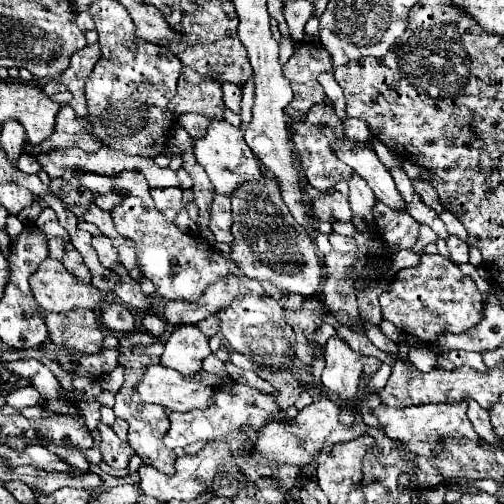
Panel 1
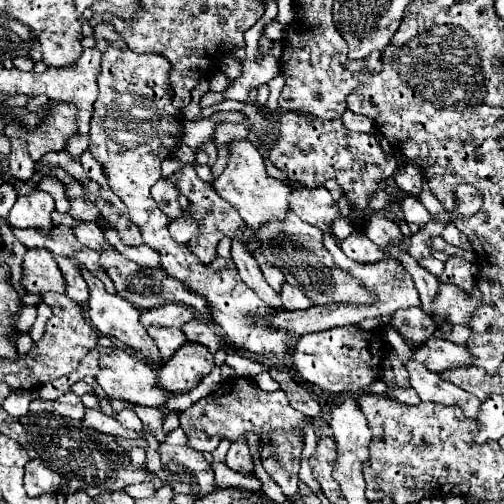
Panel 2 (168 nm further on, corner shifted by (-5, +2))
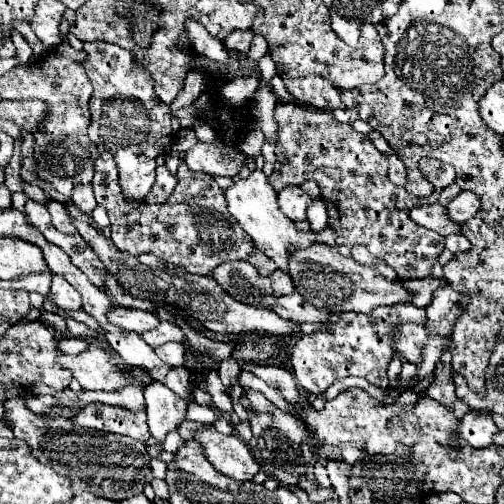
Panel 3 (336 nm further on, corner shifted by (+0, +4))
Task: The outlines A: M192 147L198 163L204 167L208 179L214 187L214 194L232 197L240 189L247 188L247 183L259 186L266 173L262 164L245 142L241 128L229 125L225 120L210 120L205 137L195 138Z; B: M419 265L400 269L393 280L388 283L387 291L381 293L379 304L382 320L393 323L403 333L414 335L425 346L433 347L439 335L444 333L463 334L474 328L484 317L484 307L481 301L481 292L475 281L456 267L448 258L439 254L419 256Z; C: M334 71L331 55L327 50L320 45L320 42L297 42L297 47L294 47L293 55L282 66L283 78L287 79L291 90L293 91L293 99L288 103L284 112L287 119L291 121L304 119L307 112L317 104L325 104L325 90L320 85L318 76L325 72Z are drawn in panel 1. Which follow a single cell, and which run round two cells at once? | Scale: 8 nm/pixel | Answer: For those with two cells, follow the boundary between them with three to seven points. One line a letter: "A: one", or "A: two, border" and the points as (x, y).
A: one
B: one
C: one

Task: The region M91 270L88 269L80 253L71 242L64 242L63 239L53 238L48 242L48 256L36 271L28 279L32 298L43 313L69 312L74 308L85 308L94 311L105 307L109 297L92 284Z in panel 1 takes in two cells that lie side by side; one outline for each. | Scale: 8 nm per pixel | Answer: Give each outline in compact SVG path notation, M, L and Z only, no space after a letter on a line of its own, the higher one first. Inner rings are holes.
M53 238L48 242L48 256L67 270L68 274L75 278L76 282L83 284L92 283L91 270L88 269L80 253L71 242L64 242L63 239Z
M49 256L42 261L28 281L31 287L32 298L35 299L43 313L54 312L64 314L64 312L69 312L74 308L98 311L101 307L107 305L105 301L109 299L104 292L97 289L96 284L76 282L75 278L72 278L72 275L68 274L67 270L64 270L60 262L56 262L55 259Z

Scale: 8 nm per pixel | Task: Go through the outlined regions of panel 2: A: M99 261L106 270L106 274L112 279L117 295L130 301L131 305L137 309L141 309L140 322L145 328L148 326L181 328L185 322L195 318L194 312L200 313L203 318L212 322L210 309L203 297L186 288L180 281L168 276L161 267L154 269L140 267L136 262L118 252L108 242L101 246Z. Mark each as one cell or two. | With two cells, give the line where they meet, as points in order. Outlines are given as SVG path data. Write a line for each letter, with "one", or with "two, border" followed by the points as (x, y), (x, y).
A: two, border (141, 310), (165, 303), (181, 303), (188, 305), (194, 311)

